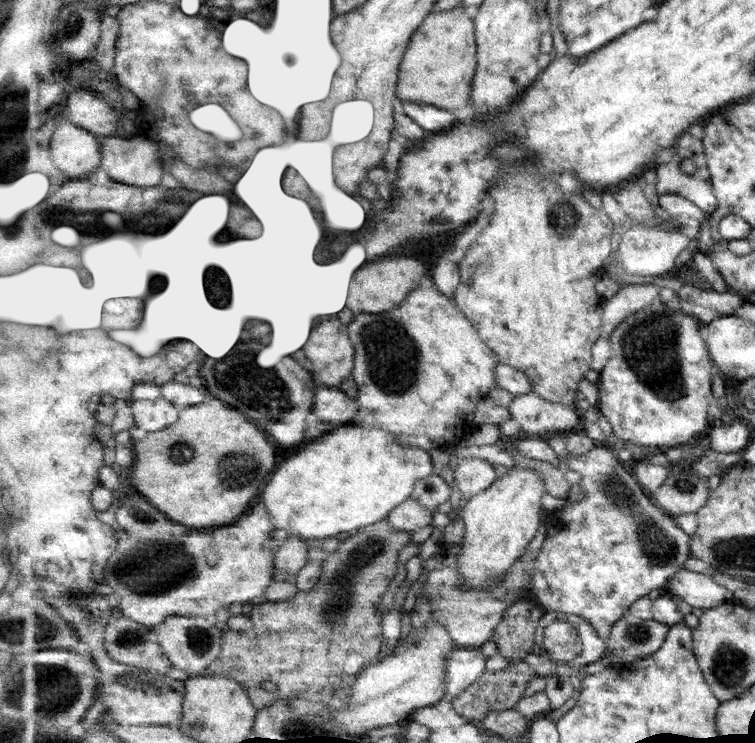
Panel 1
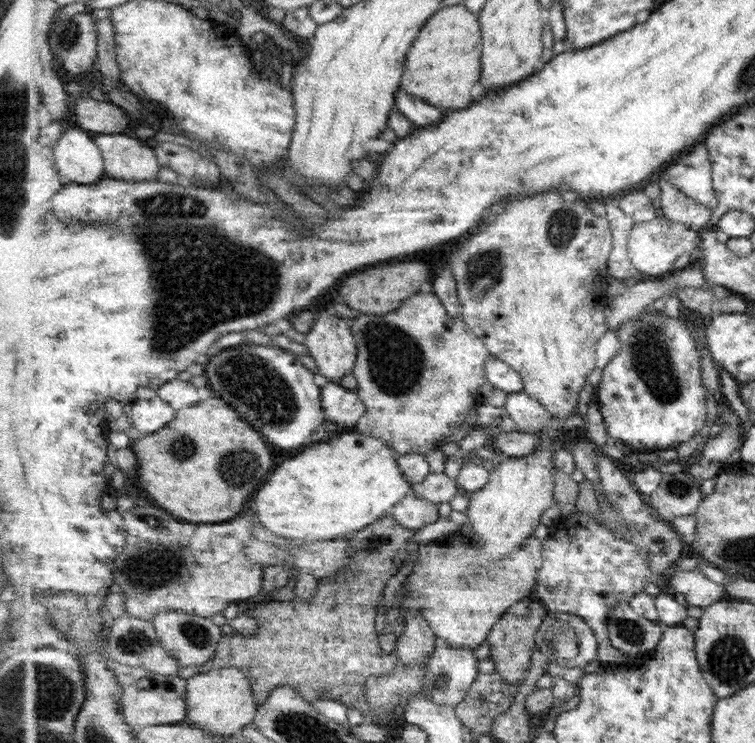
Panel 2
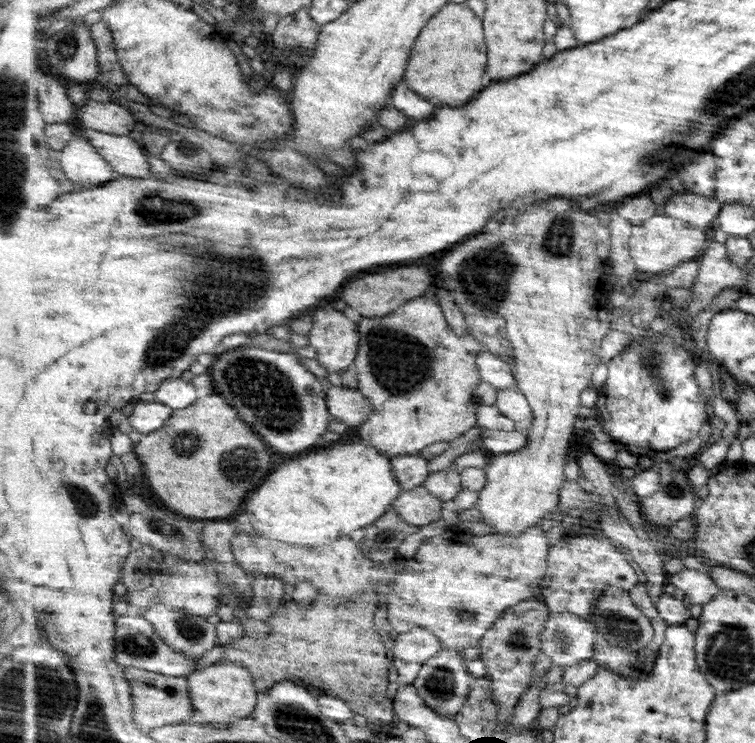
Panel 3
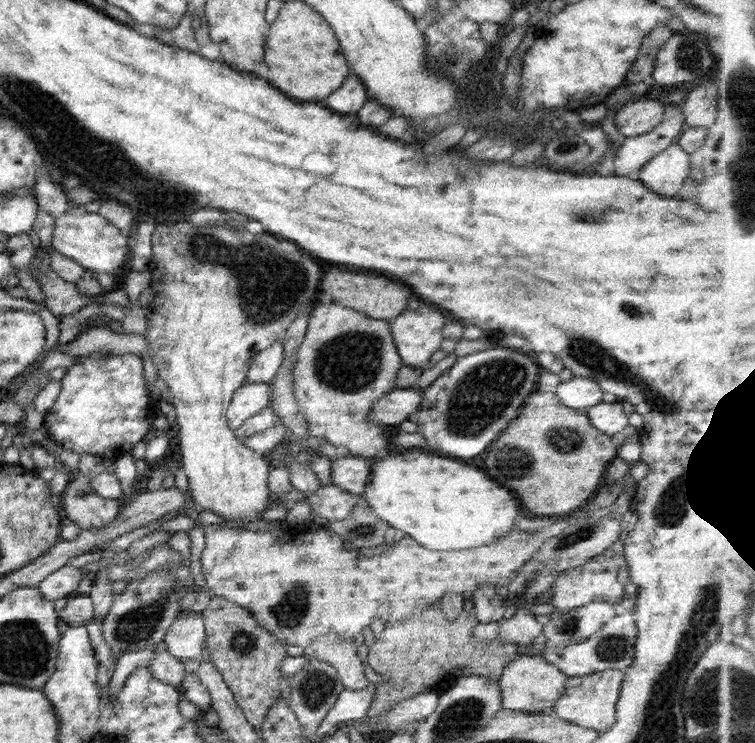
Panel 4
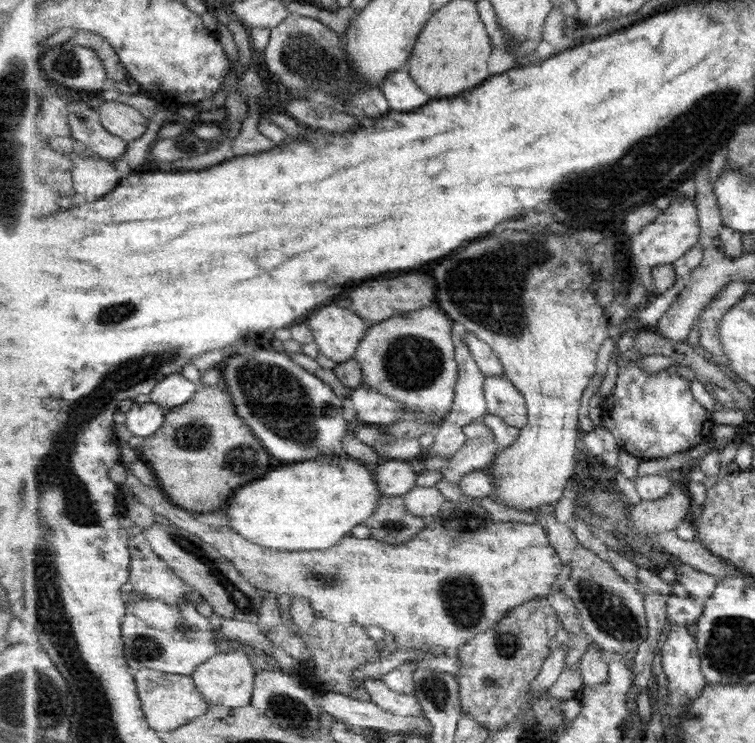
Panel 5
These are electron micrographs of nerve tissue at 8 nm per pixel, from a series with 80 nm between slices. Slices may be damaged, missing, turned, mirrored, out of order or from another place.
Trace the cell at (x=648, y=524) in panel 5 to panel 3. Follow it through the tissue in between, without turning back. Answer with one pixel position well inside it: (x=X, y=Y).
(x=676, y=500)

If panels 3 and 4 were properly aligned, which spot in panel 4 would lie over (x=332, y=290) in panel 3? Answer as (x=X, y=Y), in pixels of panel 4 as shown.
(x=422, y=290)

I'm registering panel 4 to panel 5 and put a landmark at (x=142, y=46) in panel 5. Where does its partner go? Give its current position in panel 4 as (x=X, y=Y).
(x=612, y=46)

